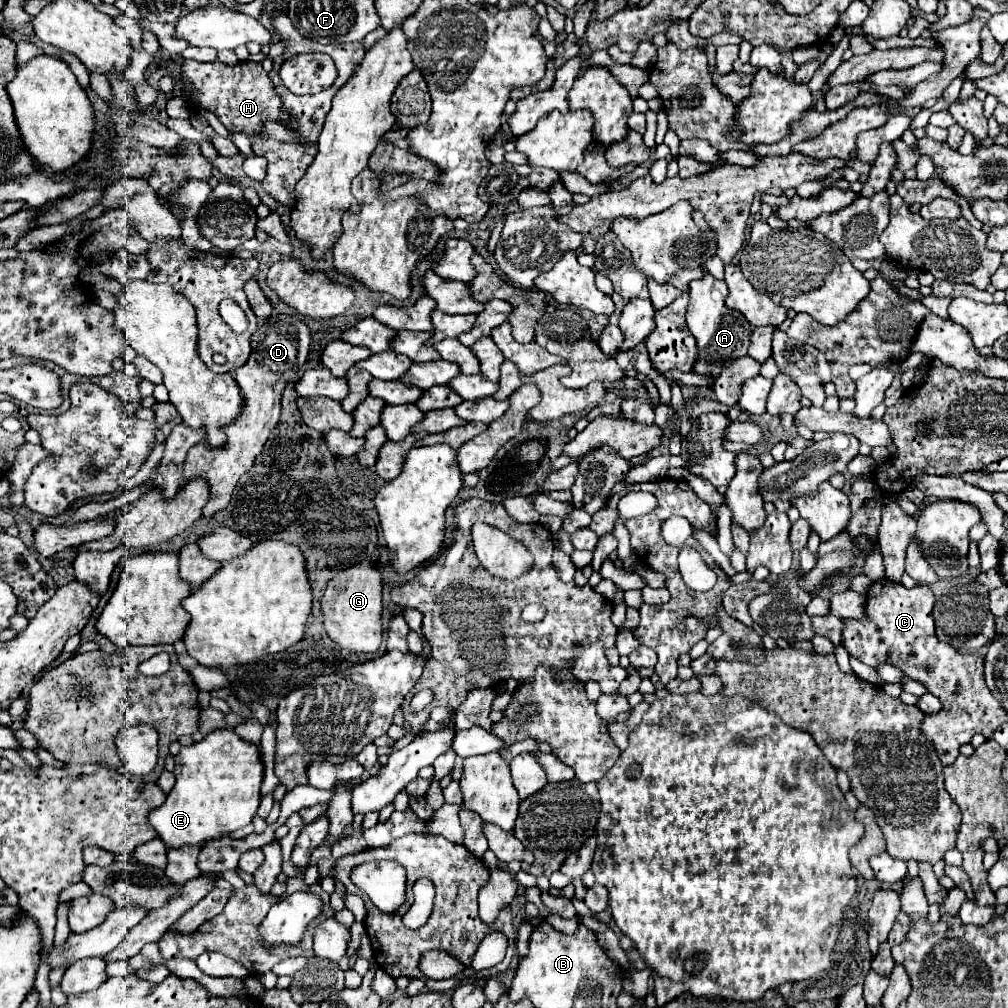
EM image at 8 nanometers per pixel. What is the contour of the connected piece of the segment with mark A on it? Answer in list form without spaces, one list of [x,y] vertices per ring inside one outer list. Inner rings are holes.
[[[703,270],[703,272],[705,272],[703,280],[691,282],[691,290],[689,290],[691,300],[689,300],[685,322],[687,322],[689,332],[697,340],[697,350],[701,352],[699,360],[695,360],[691,372],[695,372],[699,376],[711,376],[713,378],[711,382],[715,382],[725,366],[733,364],[733,360],[747,354],[753,328],[739,312],[733,312],[725,306],[725,298],[729,294],[727,284],[715,280],[707,270]]]

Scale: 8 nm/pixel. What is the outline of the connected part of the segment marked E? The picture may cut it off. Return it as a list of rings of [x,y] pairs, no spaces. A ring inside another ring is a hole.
[[[233,728],[213,730],[201,742],[181,748],[175,756],[175,778],[177,782],[167,794],[165,804],[151,810],[149,822],[171,848],[203,844],[211,838],[231,834],[253,820],[261,802],[261,752],[253,742],[237,736]]]

